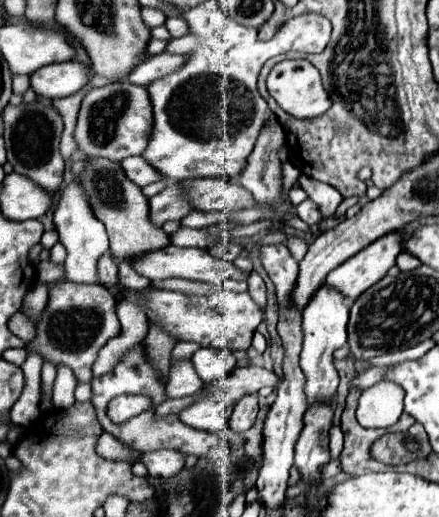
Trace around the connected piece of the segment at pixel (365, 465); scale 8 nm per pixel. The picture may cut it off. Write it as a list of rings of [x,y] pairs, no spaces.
[[[352,387],[346,399],[346,407],[342,411],[342,433],[344,433],[344,449],[340,453],[342,471],[348,475],[364,475],[368,471],[386,471],[384,463],[378,463],[370,457],[370,443],[384,435],[384,429],[366,429],[356,421],[356,407],[362,389]]]

